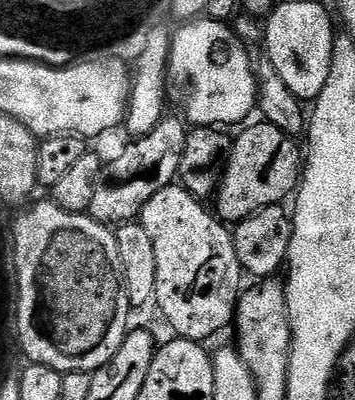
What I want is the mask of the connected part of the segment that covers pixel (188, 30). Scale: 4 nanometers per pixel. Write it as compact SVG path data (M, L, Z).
M197 18L179 27L171 33L168 79L183 119L197 128L243 125L243 120L257 111L256 69L254 60L248 57L249 45L223 20Z

